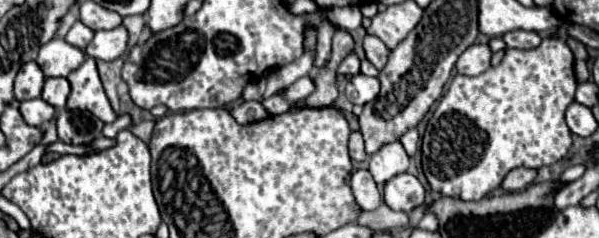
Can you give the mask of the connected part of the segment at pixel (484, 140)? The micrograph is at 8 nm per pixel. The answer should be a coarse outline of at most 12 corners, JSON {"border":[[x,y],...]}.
{"border":[[566,27],[454,75],[422,139],[444,197],[476,201],[570,149]]}

